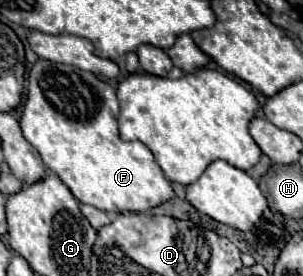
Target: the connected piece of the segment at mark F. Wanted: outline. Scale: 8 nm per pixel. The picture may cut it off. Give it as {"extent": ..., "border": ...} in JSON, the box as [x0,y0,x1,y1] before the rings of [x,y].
{"extent":[19,59,175,213],"border":[[[41,59],[27,75],[27,101],[19,121],[23,135],[39,151],[49,171],[53,171],[81,203],[93,205],[107,213],[143,213],[171,201],[175,197],[173,187],[165,179],[153,153],[141,141],[123,141],[119,137],[117,117],[119,101],[115,89],[103,79],[97,81],[97,77],[89,71]]]}

